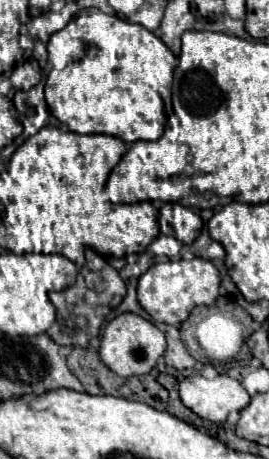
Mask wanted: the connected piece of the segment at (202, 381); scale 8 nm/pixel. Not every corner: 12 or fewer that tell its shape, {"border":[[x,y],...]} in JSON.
{"border":[[229,375],[185,377],[185,407],[211,423],[249,403]]}

